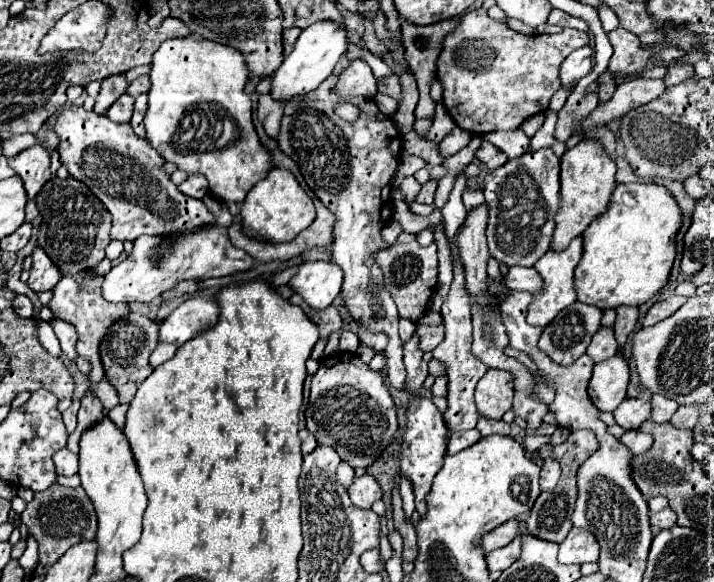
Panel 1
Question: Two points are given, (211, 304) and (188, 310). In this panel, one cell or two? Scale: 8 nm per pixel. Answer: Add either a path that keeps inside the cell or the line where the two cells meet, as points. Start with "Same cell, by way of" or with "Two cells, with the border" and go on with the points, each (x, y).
Same cell, by way of (199, 307)

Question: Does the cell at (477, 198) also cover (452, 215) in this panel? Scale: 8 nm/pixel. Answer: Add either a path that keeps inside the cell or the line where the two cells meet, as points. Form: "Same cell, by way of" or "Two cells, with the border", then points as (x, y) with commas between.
Two cells, with the border (466, 190), (464, 190), (462, 202), (465, 206), (465, 211), (467, 215)

